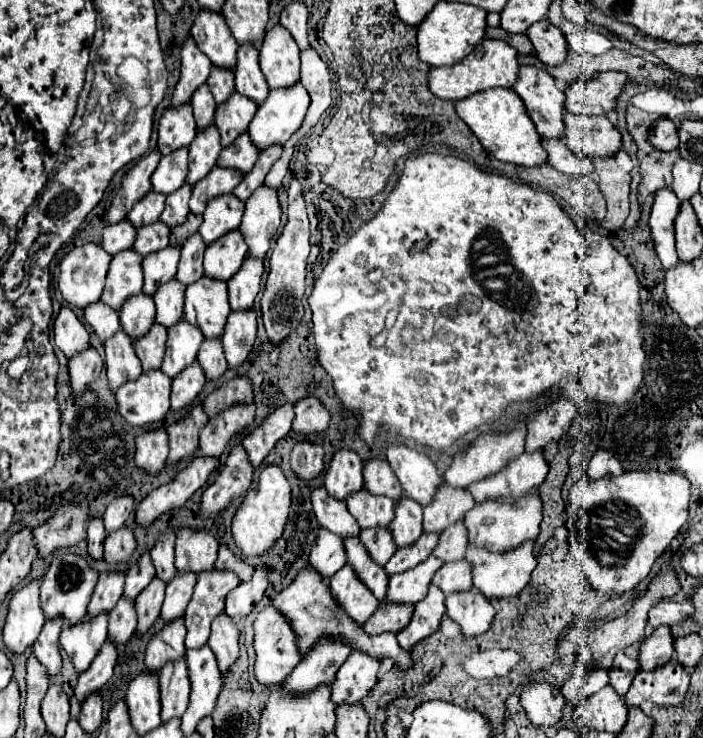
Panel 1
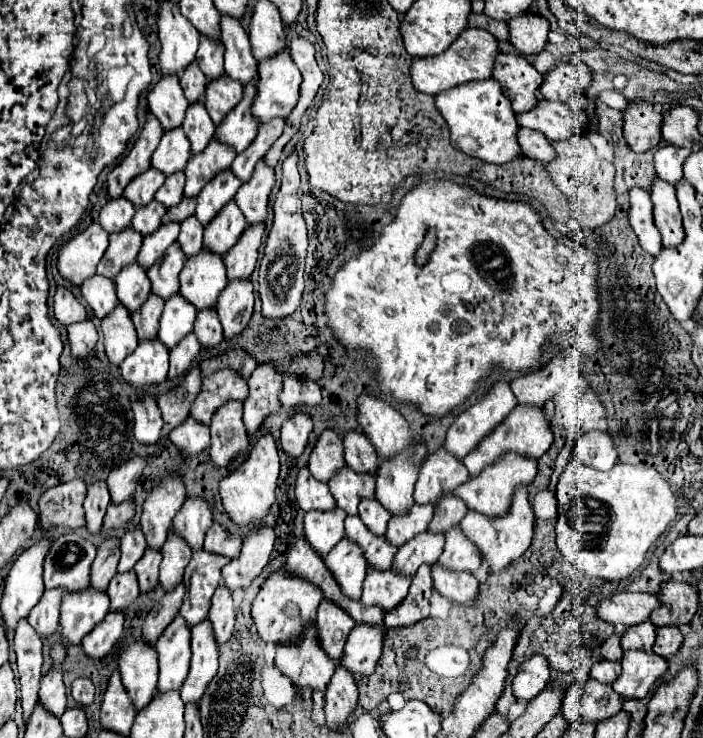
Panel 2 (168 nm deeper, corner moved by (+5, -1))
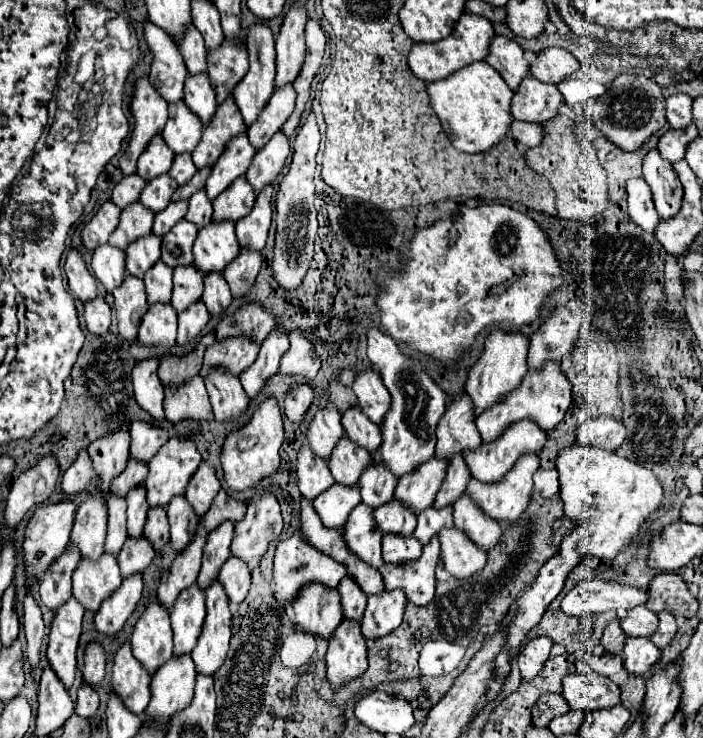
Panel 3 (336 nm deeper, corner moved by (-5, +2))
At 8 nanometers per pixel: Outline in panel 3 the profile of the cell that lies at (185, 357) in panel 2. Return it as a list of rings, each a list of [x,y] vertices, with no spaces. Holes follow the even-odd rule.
[[[199,299],[199,301],[195,301],[195,305],[191,305],[191,309],[185,309],[183,313],[179,313],[177,343],[183,347],[191,341],[191,337],[199,337],[207,325],[207,321],[209,321],[207,307]]]

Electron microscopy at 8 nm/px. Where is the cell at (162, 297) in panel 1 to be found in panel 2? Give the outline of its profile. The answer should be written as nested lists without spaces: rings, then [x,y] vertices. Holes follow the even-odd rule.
[[[173,244],[161,262],[157,262],[149,272],[149,280],[151,280],[151,292],[163,300],[169,300],[169,296],[175,296],[179,292],[177,284],[179,284],[179,272],[185,264],[185,256],[181,252],[181,248],[177,244]]]

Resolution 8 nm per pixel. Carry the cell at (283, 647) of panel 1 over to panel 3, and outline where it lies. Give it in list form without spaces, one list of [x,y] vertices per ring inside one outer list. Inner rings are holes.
[[[295,531],[293,535],[289,535],[287,539],[277,543],[277,551],[275,551],[275,569],[273,569],[273,583],[275,583],[275,595],[277,601],[281,605],[289,605],[291,599],[297,597],[299,589],[309,583],[309,581],[319,581],[327,587],[337,587],[339,581],[347,575],[347,569],[343,569],[343,565],[339,565],[339,561],[335,561],[333,557],[327,557],[325,553],[319,553],[317,549],[311,549],[311,545],[307,545],[307,541],[303,541],[301,533]]]

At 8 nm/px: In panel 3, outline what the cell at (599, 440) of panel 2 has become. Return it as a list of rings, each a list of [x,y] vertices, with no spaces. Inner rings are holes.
[[[599,415],[577,427],[577,441],[581,445],[593,445],[605,451],[615,451],[625,441],[625,427],[611,415]]]

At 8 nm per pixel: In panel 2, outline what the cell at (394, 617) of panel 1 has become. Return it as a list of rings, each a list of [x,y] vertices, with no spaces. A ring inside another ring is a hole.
[[[367,570],[361,604],[379,606],[383,612],[389,612],[389,608],[397,608],[397,604],[405,600],[409,592],[409,584],[411,584],[409,578],[397,576],[391,570],[385,572]]]

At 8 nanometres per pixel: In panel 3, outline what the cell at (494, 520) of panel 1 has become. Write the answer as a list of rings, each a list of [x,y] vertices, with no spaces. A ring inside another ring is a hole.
[[[519,421],[519,425],[511,425],[499,441],[493,445],[479,445],[479,449],[471,449],[465,453],[467,467],[473,477],[483,483],[499,481],[523,453],[539,453],[545,445],[545,433],[539,425],[531,425],[531,421]]]

